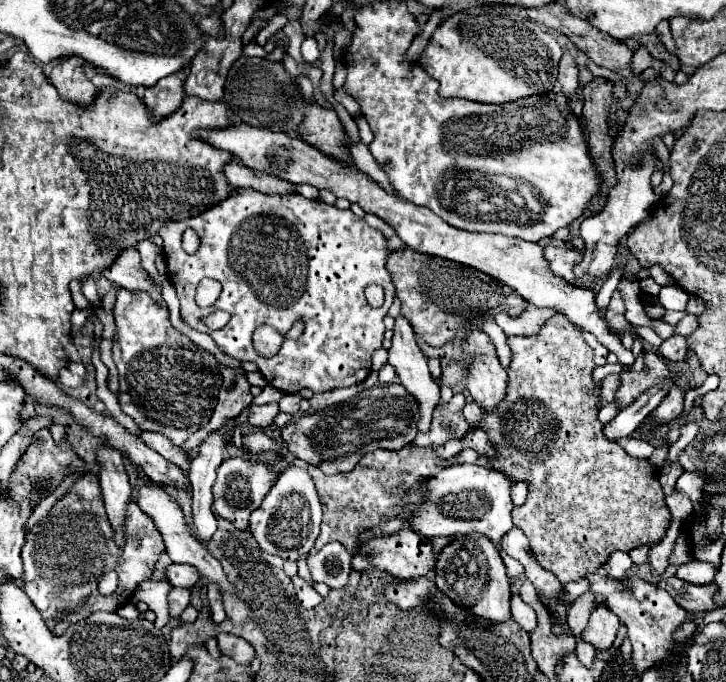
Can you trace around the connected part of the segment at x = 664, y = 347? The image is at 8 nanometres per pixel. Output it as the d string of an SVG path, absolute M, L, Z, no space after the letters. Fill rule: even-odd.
M672 335L672 337L668 337L668 339L662 341L662 345L660 345L660 349L658 349L658 355L660 355L662 359L666 359L666 361L674 361L674 363L676 363L676 361L682 361L682 359L684 359L686 349L688 349L686 337L682 337L682 335Z

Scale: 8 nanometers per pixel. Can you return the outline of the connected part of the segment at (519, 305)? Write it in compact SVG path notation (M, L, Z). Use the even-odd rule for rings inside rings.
M514 293L508 295L508 297L502 301L502 311L508 313L508 315L512 315L512 317L518 317L518 313L522 313L524 307L526 307L524 299L518 297L518 295L514 295Z

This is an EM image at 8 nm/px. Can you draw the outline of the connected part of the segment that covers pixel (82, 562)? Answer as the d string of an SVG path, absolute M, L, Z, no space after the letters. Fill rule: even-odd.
M88 471L76 479L48 515L30 529L22 547L24 593L30 597L32 605L54 635L64 633L70 623L84 619L94 611L116 611L120 605L130 601L142 581L152 577L154 563L160 553L164 553L162 537L136 503L129 503L127 510L124 547L118 547L114 543L114 531L104 505L98 497L98 477ZM106 571L118 573L118 589L108 597L100 595L96 589ZM60 613L60 621L54 621Z

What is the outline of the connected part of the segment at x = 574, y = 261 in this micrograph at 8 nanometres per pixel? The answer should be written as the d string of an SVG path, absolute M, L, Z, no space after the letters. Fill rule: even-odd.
M544 247L544 253L548 257L548 263L552 267L552 271L560 277L564 277L568 283L576 285L580 283L580 279L572 273L572 267L578 265L578 261L582 259L580 257L580 251L574 251L574 249L568 249L568 247Z

